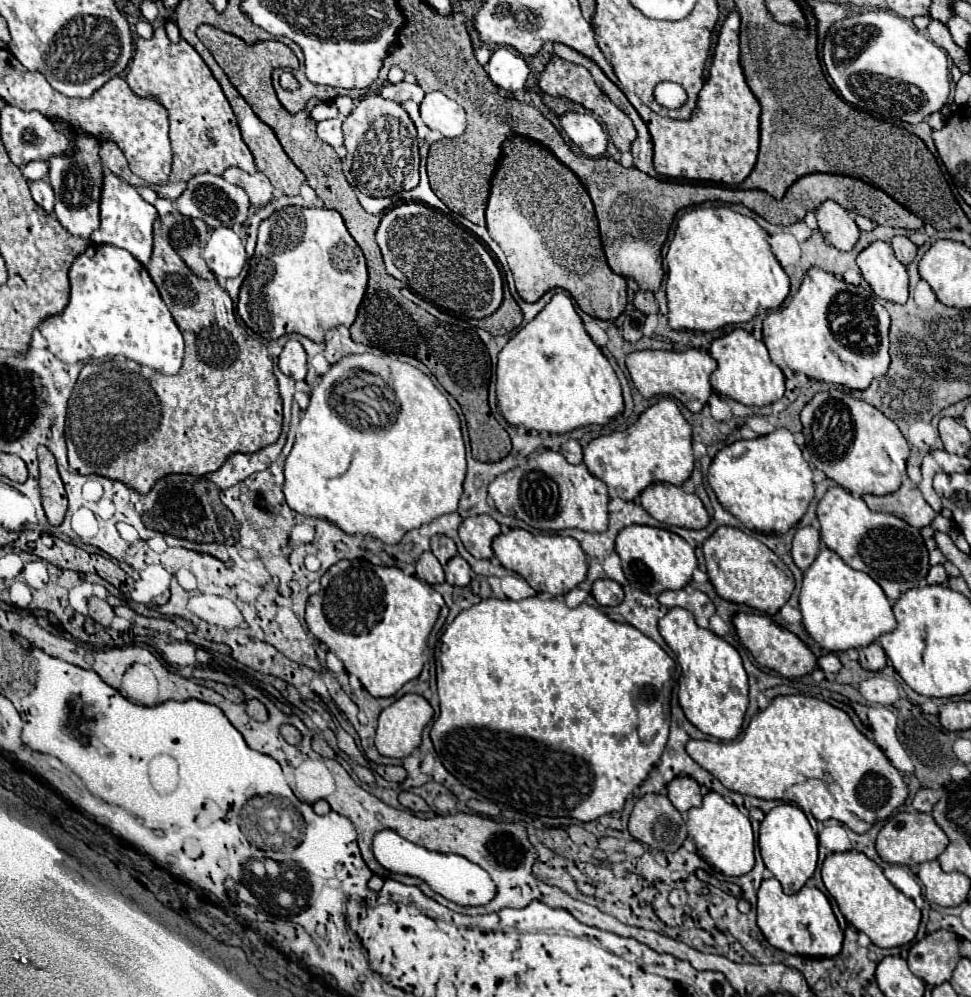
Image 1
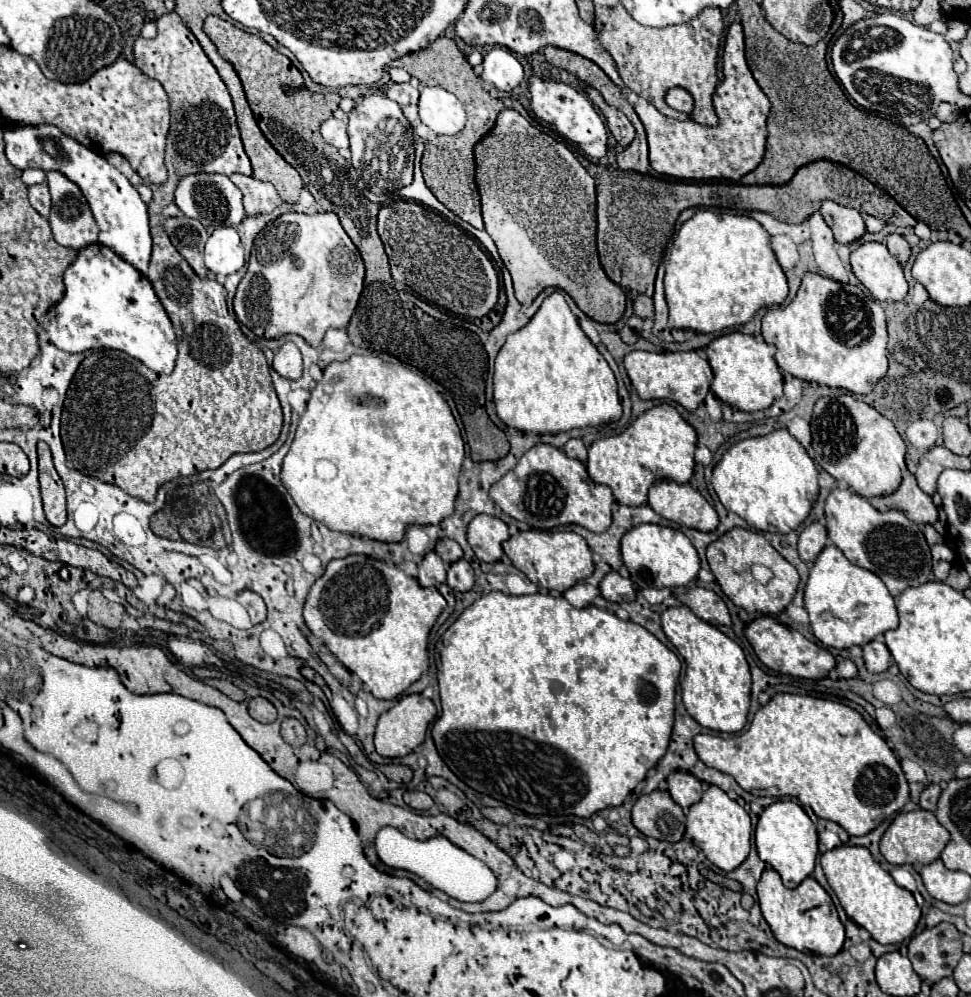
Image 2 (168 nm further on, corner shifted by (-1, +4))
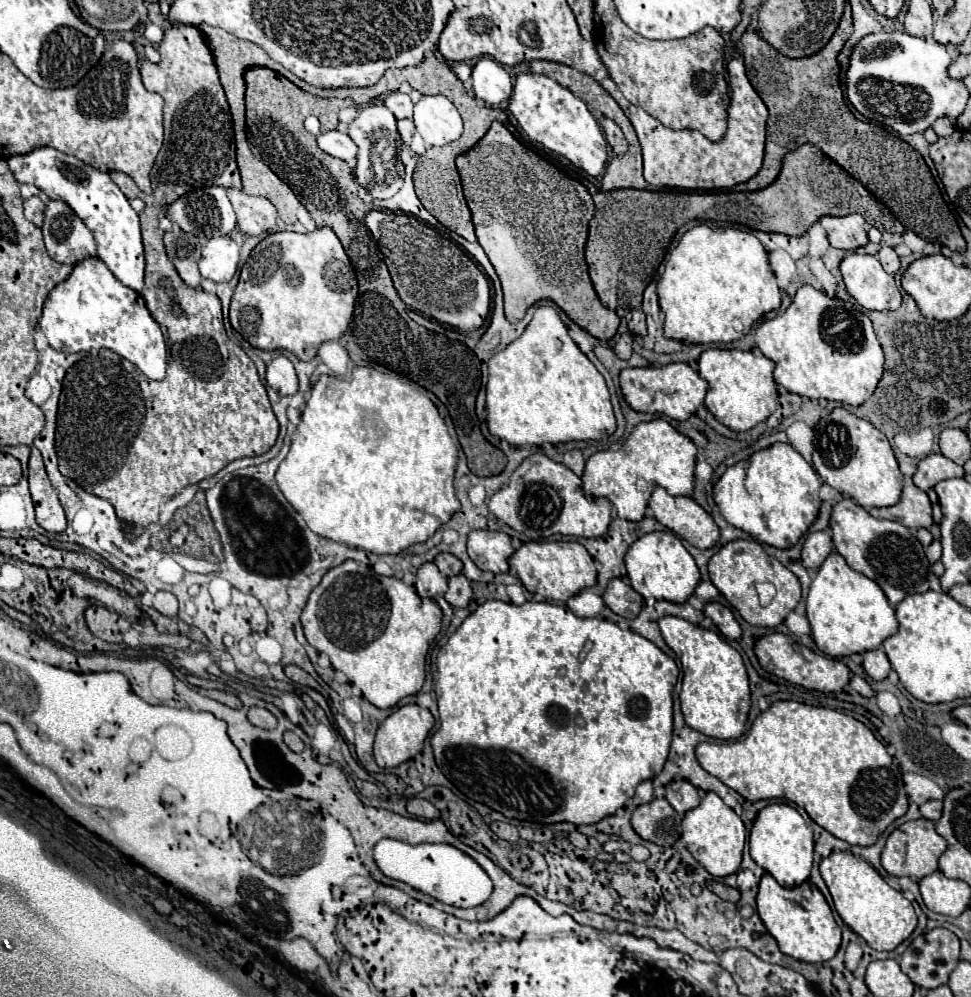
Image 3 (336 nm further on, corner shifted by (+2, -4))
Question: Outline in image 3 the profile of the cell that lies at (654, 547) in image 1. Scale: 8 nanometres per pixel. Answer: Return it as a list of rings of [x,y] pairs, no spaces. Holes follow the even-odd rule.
[[[650,532],[644,534],[640,540],[636,540],[626,554],[626,568],[628,568],[628,578],[632,588],[644,598],[682,604],[694,594],[694,588],[700,582],[700,570],[694,558],[684,548],[680,538],[668,532]]]

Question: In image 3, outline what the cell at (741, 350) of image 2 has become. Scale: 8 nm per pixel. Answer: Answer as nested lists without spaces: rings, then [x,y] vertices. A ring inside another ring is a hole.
[[[710,348],[698,358],[698,374],[708,382],[706,408],[714,418],[734,432],[746,432],[756,424],[764,422],[776,410],[776,382],[772,378],[774,362],[758,350],[720,350]]]

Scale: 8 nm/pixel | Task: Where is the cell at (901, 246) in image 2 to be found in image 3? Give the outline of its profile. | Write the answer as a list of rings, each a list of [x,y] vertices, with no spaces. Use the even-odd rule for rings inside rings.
[[[882,246],[882,248],[880,248],[878,260],[880,260],[882,268],[884,268],[888,274],[896,274],[898,268],[900,268],[900,258],[898,258],[898,254],[894,252],[894,248],[890,248],[890,246]]]

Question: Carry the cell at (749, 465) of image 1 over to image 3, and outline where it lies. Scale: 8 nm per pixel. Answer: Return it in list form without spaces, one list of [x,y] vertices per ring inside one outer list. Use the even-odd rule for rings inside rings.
[[[776,442],[766,450],[754,452],[748,460],[730,466],[714,484],[714,500],[722,516],[754,540],[774,548],[792,548],[820,510],[818,490],[822,486],[816,470],[790,444]]]

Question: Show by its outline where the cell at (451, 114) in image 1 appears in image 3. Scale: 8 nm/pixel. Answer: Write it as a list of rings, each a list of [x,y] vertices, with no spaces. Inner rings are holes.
[[[422,96],[422,100],[414,104],[414,124],[424,142],[430,146],[446,146],[458,140],[462,134],[462,118],[446,96]]]

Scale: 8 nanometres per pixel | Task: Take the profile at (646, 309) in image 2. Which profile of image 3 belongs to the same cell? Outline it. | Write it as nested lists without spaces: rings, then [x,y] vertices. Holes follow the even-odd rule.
[[[632,310],[632,318],[628,322],[628,330],[636,336],[646,336],[646,316],[642,310]]]

